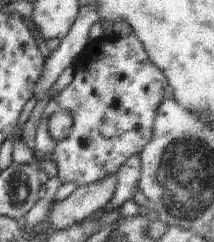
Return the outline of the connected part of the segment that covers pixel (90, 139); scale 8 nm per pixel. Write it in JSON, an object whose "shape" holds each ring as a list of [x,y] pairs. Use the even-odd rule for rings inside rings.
{"shape":[[[134,33],[129,36],[102,36],[96,41],[89,40],[84,50],[72,64],[72,82],[62,92],[53,96],[44,108],[37,133],[35,134],[35,156],[56,162],[57,176],[63,184],[76,183],[77,186],[101,181],[117,170],[132,155],[139,155],[149,143],[158,107],[162,102],[163,88],[168,85],[162,71],[150,60],[146,49]],[[56,111],[68,111],[73,118],[70,133],[60,140],[55,139],[47,129],[48,119]]]}

